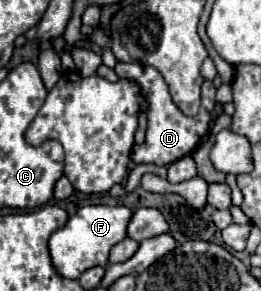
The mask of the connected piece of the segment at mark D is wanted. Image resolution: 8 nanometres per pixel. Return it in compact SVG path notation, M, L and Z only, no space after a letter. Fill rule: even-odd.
M116 63L114 67L116 75L118 77L124 77L124 79L132 79L132 81L138 81L140 87L142 87L142 95L148 99L150 103L150 109L148 109L148 131L146 131L146 141L144 145L136 145L132 149L132 159L136 163L154 163L154 165L170 165L174 163L176 159L182 159L184 155L190 155L200 139L208 133L208 127L210 127L210 113L214 109L214 103L216 103L216 89L212 85L212 81L204 81L202 83L202 103L200 103L200 111L198 115L194 117L188 117L184 115L176 103L172 101L170 93L168 93L168 87L166 87L166 81L164 77L160 75L160 71L156 71L152 65L142 65L142 63Z

